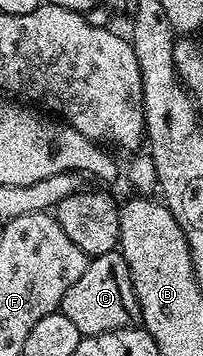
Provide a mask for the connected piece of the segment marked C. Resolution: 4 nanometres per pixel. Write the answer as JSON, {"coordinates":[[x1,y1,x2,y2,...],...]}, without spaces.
{"coordinates":[[116,249,96,255,88,262,85,273,69,285,69,293,61,301,59,311,73,325,77,325,80,336,100,335,110,331,123,331,139,319,139,302,133,289,131,270,123,252]]}

